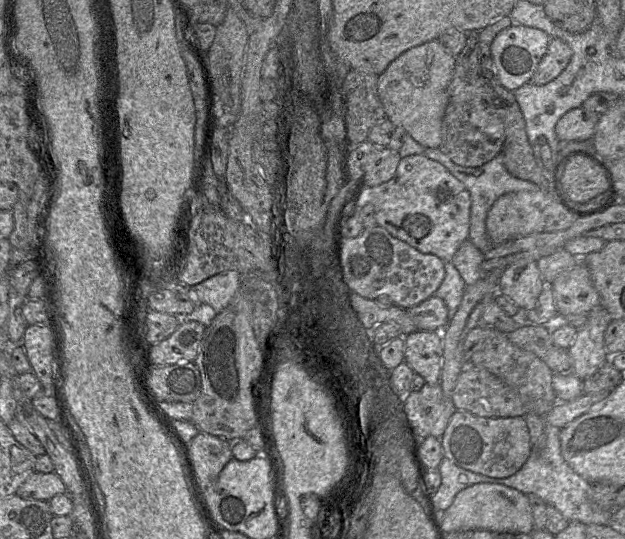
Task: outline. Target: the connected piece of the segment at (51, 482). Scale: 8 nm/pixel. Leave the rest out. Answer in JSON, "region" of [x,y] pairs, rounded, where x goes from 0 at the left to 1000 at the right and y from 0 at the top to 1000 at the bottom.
{"region":[[[86,874],[53,876],[27,907],[26,918],[38,926],[78,929],[91,917],[107,915],[106,904]]]}

